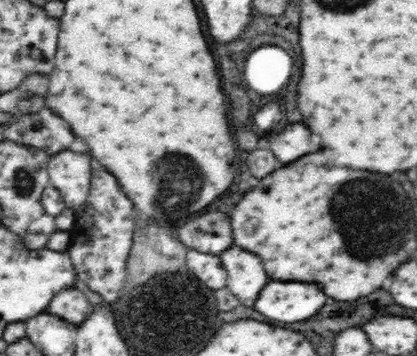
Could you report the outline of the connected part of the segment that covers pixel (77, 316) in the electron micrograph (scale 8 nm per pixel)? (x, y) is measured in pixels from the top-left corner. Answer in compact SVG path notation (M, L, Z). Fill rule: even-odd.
M71 287L61 290L52 297L47 312L67 322L78 324L92 313L92 307L85 294L76 287Z

